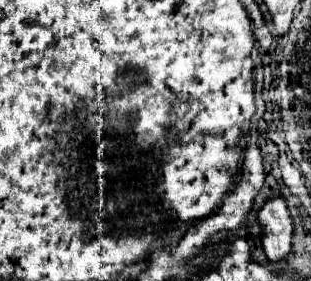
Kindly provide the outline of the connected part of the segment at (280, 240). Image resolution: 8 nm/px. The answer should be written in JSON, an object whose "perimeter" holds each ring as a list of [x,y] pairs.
{"perimeter":[[[273,195],[259,211],[257,221],[261,225],[261,241],[269,261],[279,263],[291,251],[293,219],[281,195]]]}

